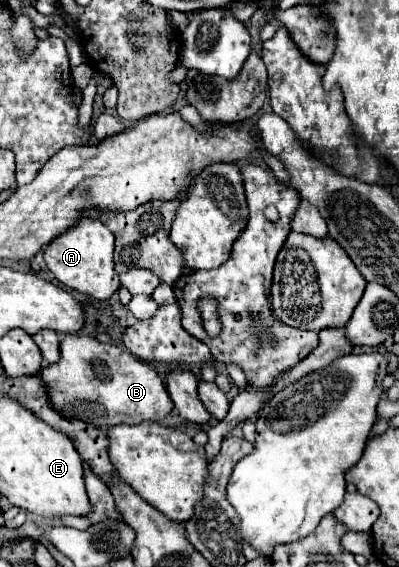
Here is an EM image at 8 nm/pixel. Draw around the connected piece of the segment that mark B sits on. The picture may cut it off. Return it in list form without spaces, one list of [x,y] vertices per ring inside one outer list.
[[[66,335],[60,345],[60,361],[42,369],[40,377],[58,413],[64,417],[80,417],[102,429],[120,423],[162,421],[174,409],[162,377],[150,365],[144,365],[144,361],[120,345],[100,343],[88,335]]]

